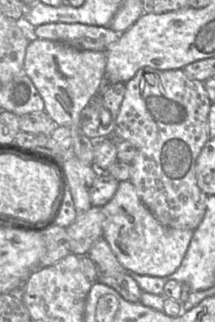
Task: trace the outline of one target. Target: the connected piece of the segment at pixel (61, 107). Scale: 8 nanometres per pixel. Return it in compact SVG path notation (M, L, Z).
M36 38L30 41L24 58L24 72L31 79L44 101L44 111L58 125L68 127L72 136L72 151L75 157L86 165L93 165L94 141L84 135L80 127L81 111L105 83L106 52L78 50L71 46L47 39Z

